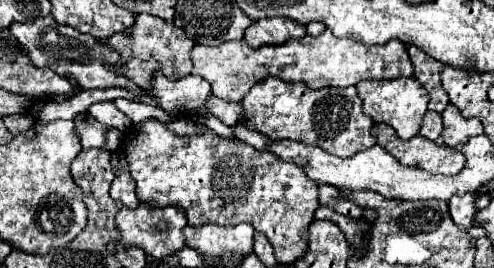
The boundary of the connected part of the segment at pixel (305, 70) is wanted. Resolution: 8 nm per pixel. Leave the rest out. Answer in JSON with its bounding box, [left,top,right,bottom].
[191,28,413,102]

